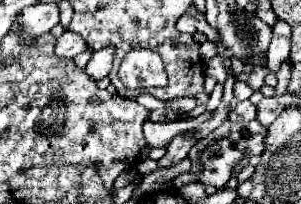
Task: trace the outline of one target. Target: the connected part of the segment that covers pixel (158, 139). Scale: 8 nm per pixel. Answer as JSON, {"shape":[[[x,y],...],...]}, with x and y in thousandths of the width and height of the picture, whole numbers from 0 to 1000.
{"shape":[[[678,549],[654,578],[631,578],[621,588],[588,588],[578,603],[505,603],[485,593],[478,603],[478,681],[498,721],[538,721],[551,730],[565,681],[591,652],[605,652],[611,632],[648,632],[674,598],[704,574],[704,554]]]}

